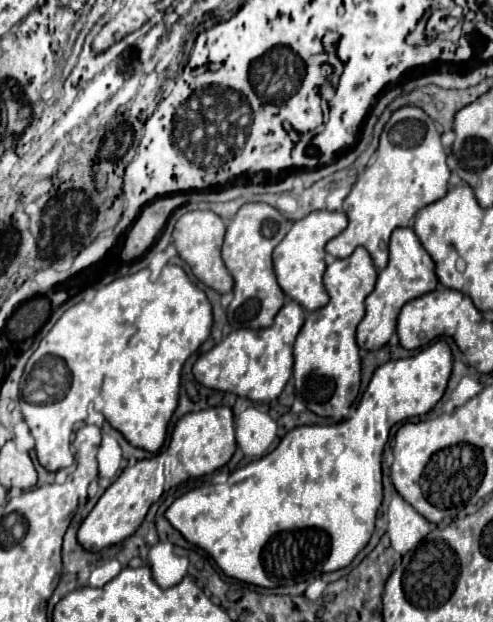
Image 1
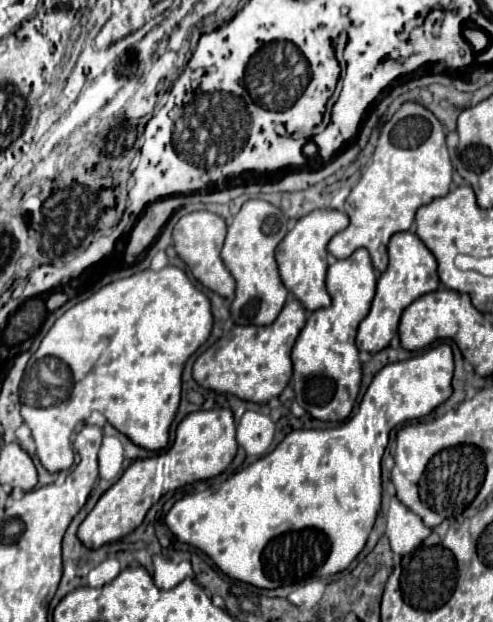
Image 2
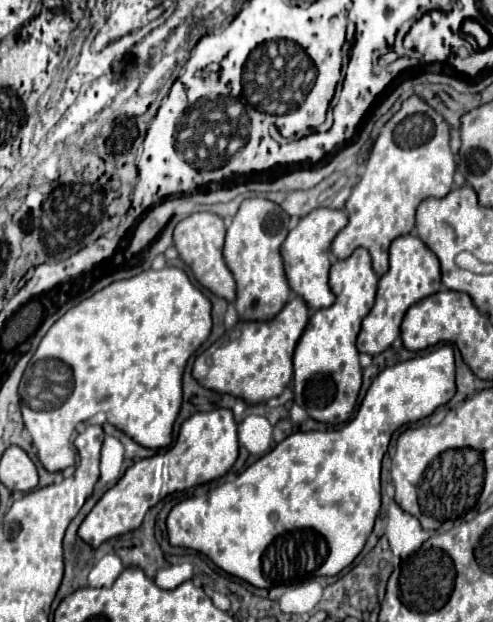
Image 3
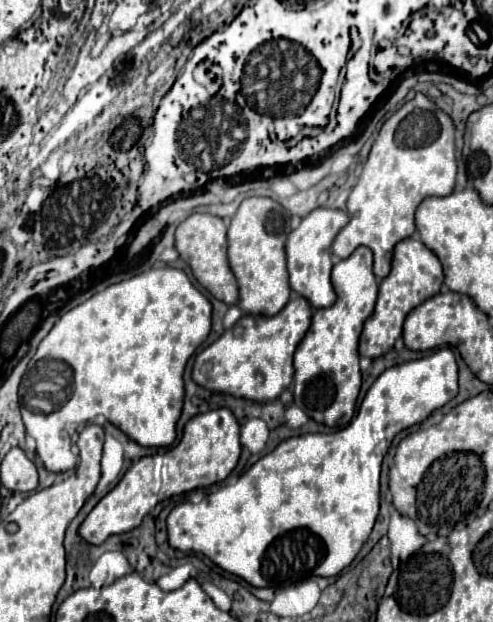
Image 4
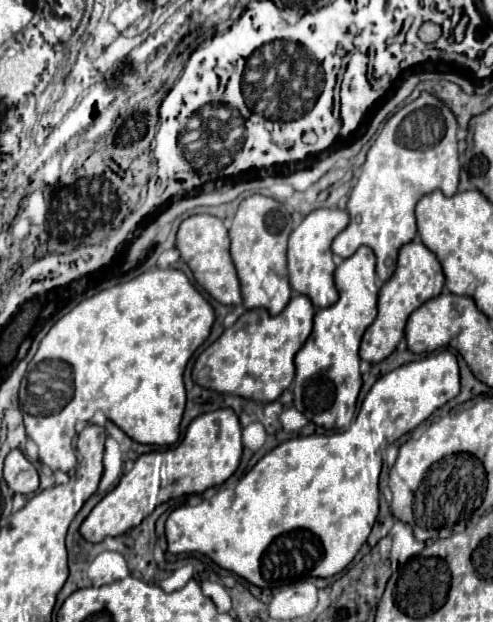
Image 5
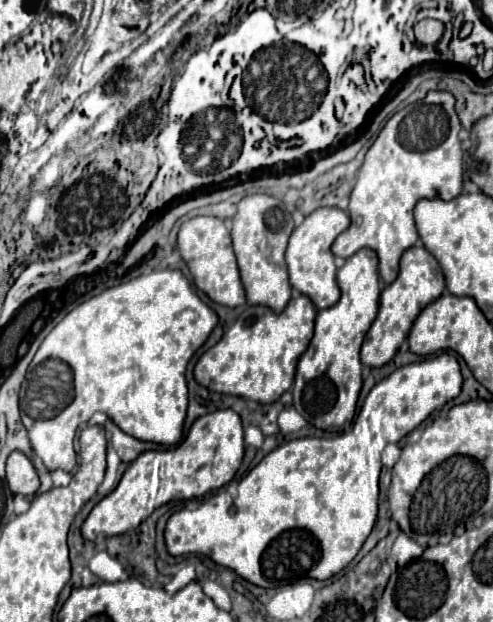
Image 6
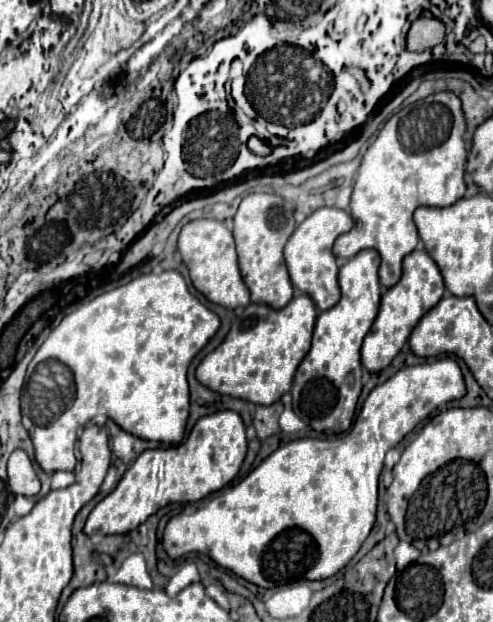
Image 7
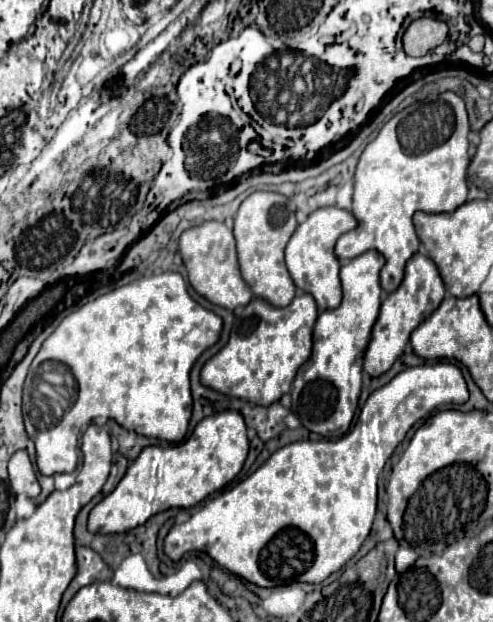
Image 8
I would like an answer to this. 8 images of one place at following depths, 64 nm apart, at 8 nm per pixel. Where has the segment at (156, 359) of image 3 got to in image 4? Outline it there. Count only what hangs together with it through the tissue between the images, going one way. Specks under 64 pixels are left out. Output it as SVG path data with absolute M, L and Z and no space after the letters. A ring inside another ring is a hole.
M168 266L150 268L130 280L112 284L66 312L40 342L28 368L34 368L39 360L53 359L64 361L71 370L64 368L64 372L60 372L62 376L48 376L58 372L56 362L46 362L44 370L34 372L34 376L26 376L22 382L22 420L26 432L36 440L36 452L42 458L46 470L66 472L77 467L78 456L72 451L76 428L91 420L96 420L92 421L94 423L101 420L109 422L108 418L134 442L140 442L140 446L170 446L176 438L176 422L180 418L184 400L182 374L188 356L192 356L210 334L210 314L212 304L200 290L192 286L186 272Z

